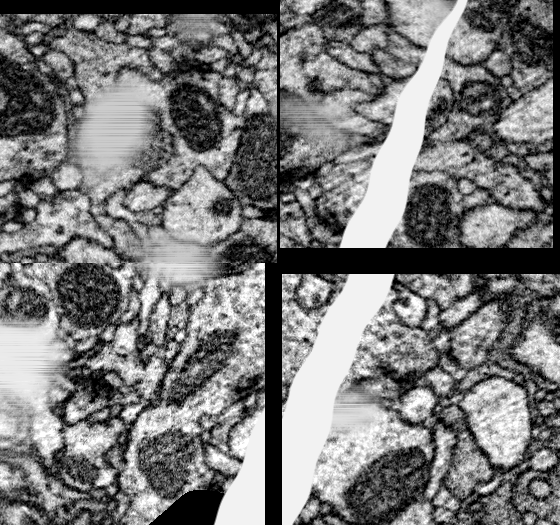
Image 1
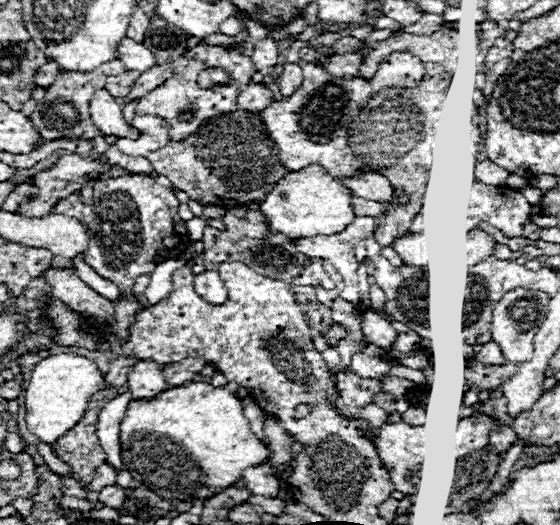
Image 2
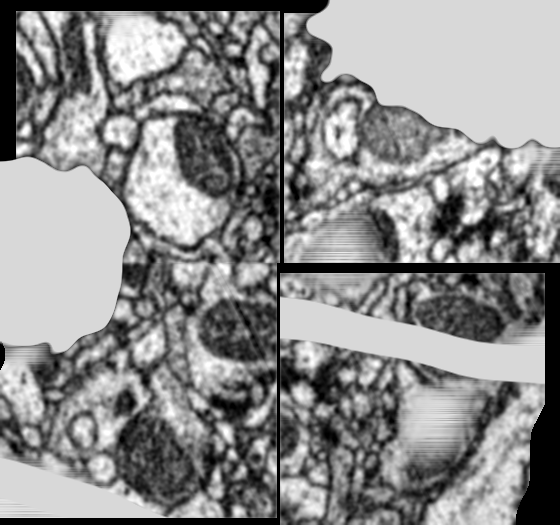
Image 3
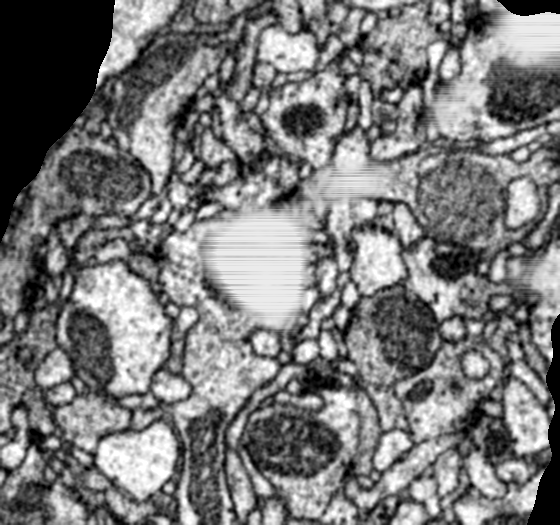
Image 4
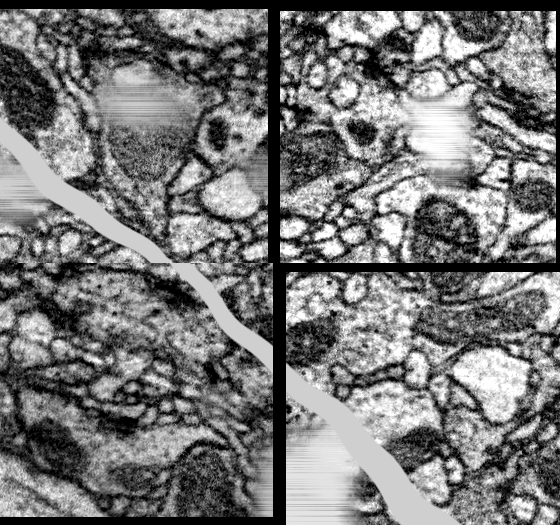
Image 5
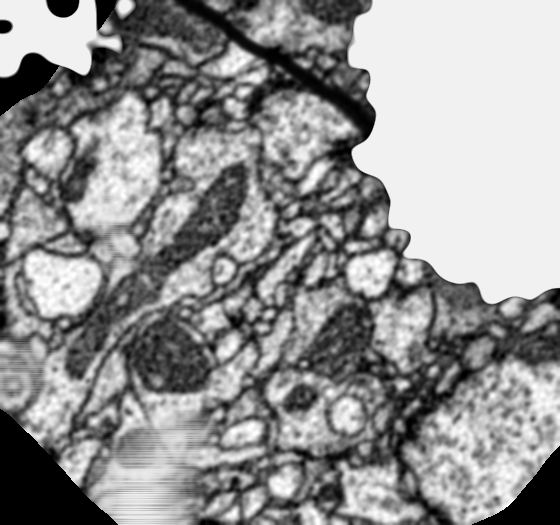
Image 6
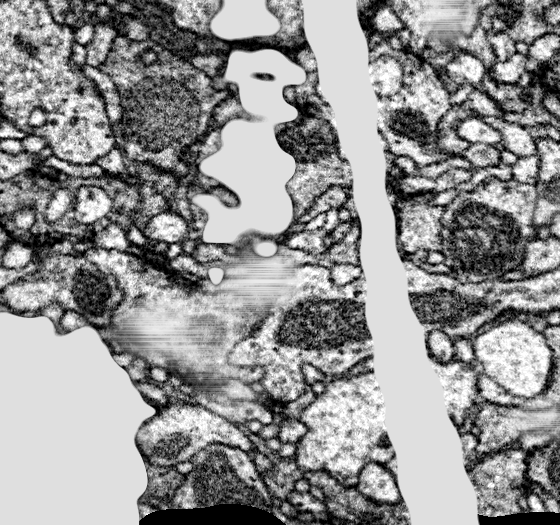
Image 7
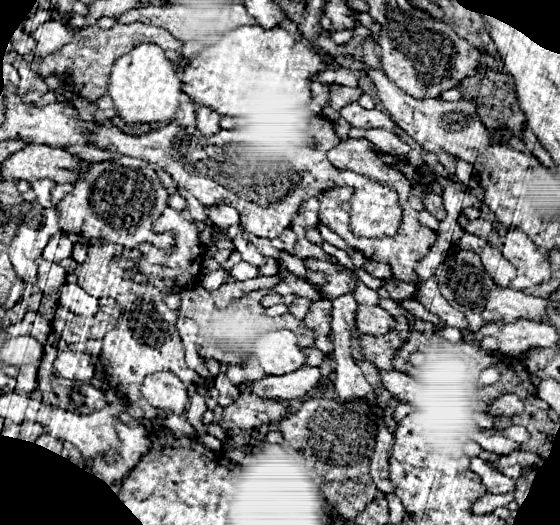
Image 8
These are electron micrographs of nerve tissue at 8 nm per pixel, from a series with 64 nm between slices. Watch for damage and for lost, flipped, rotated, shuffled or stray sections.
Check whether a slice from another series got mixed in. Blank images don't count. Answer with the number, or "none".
none

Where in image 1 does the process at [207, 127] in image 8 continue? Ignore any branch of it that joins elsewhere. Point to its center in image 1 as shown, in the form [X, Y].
[417, 405]

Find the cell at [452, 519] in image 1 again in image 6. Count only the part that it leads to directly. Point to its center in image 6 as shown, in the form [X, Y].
[48, 150]

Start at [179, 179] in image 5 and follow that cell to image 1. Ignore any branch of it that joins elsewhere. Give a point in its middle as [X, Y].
[142, 197]

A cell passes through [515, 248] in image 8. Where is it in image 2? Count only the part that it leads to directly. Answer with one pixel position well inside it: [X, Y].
[517, 313]

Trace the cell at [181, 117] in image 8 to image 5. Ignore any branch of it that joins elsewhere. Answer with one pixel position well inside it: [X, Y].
[439, 385]

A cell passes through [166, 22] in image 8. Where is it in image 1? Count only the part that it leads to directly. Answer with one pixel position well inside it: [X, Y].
[469, 468]

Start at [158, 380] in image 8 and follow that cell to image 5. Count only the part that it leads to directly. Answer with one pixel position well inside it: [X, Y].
[345, 91]

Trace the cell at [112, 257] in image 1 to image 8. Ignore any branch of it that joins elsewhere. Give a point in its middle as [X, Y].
[372, 320]

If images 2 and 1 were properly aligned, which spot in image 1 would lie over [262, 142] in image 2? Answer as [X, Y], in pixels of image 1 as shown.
[246, 151]

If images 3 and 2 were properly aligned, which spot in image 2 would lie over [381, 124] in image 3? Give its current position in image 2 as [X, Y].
[394, 108]

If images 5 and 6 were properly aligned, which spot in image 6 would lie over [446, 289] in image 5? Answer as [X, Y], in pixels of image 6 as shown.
[151, 323]

